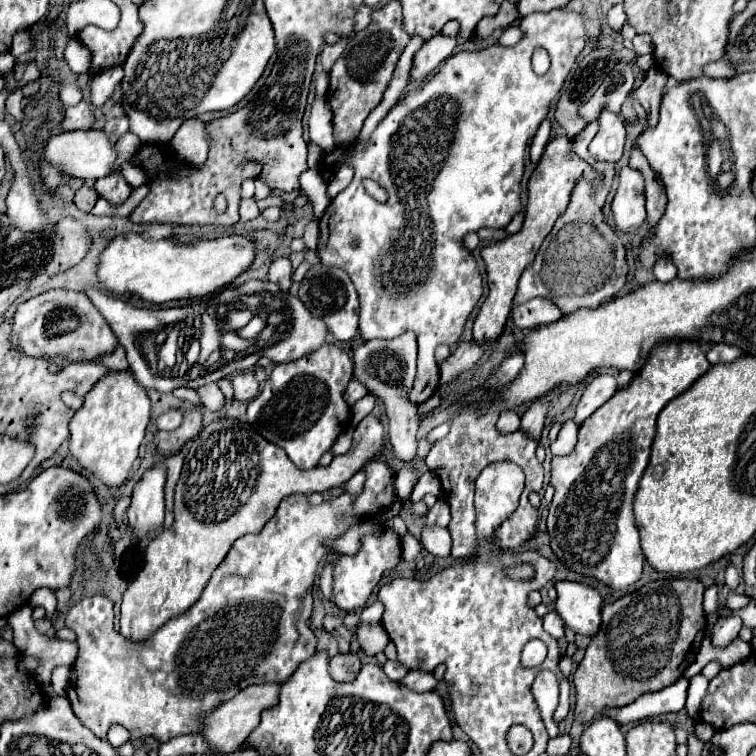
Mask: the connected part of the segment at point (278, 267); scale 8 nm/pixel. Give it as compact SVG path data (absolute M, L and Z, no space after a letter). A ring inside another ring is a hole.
M279 257L269 267L269 281L277 283L283 291L289 291L291 275L293 275L293 267L291 267L289 257Z

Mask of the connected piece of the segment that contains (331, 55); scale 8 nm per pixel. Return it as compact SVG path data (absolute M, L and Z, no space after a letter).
M341 37L335 45L325 45L325 49L321 51L321 63L323 63L325 71L329 71L333 67L333 63L345 51L345 45L347 45L347 37Z

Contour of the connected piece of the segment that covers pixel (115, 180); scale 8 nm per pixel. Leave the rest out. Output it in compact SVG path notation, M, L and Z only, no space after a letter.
M115 173L115 175L107 175L107 177L99 179L99 181L95 183L95 191L99 193L99 197L107 199L111 205L121 205L121 203L125 203L125 199L129 197L131 187L129 187L129 183L123 179L121 173Z

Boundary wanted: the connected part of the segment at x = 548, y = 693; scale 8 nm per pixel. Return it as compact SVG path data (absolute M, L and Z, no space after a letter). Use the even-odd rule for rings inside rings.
M539 671L539 675L535 677L535 683L533 683L533 697L539 705L539 711L541 711L549 737L559 735L559 729L553 721L553 711L555 711L557 699L559 699L559 683L551 671Z

